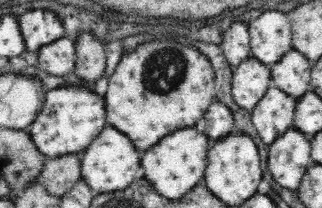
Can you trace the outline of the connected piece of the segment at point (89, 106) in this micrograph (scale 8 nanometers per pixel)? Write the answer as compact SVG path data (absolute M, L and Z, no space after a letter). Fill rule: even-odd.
M59 86L47 93L43 109L27 129L31 141L41 155L60 158L67 154L81 155L103 129L105 129L105 109L103 99L89 89L73 89L74 86ZM81 151L81 153L77 153Z

